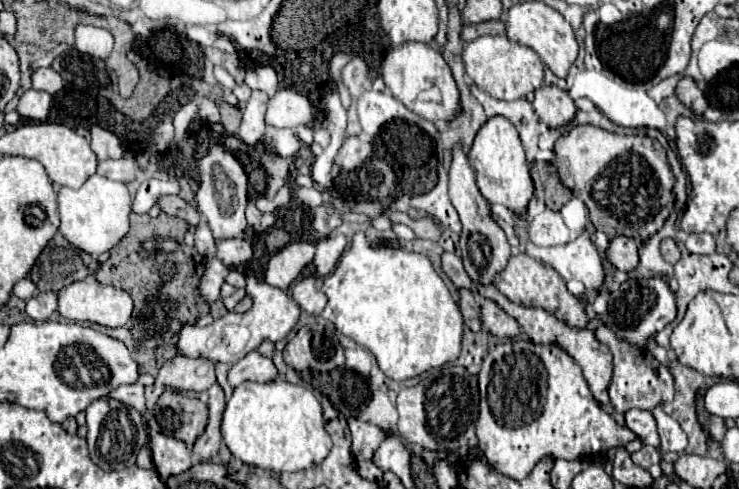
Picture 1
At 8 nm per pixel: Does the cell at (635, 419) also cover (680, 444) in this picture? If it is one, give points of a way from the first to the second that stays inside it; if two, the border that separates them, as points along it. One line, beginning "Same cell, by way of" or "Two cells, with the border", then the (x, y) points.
Two cells, with the border (652, 411), (652, 414), (654, 415), (654, 418), (657, 422), (657, 431), (659, 434), (660, 445), (658, 451)

